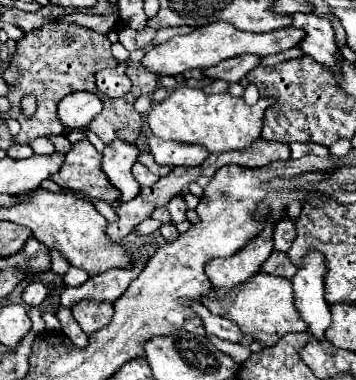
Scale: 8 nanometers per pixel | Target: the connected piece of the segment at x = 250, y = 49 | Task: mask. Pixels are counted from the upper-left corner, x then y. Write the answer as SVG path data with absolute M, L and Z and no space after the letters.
M216 21L216 23L210 23L208 27L198 27L188 35L172 37L170 41L154 47L152 51L146 53L142 63L144 63L146 71L152 71L156 75L180 75L188 69L206 69L224 59L246 55L246 53L260 55L260 57L270 55L270 53L280 53L280 51L286 51L286 49L298 45L302 39L304 39L304 31L296 29L296 27L276 29L272 33L248 33L248 31L240 31L240 29L232 27L232 23Z

